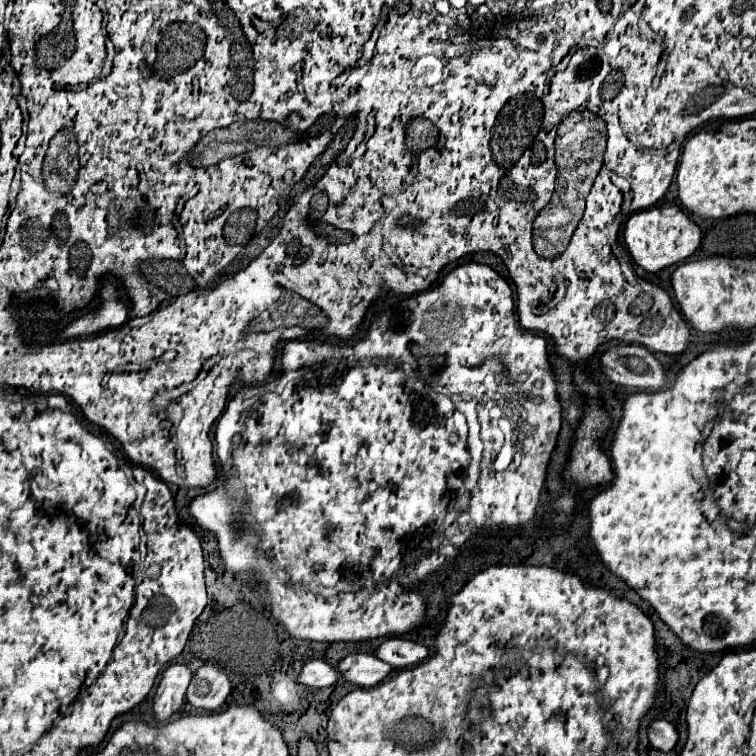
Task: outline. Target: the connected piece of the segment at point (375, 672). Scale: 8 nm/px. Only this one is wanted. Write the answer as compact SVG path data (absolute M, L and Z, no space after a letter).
M353 653L339 663L339 671L351 683L369 689L373 685L379 685L383 679L387 679L395 671L395 667L389 667L389 663L369 653Z

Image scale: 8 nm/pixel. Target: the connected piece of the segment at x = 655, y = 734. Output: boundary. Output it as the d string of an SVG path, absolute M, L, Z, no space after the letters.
M653 719L651 725L647 727L647 737L651 747L661 749L661 751L671 751L677 743L677 731L669 721L663 719Z

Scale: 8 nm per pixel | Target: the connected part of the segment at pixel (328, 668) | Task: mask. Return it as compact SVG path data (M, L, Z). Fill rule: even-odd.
M315 659L303 667L297 681L309 687L331 687L337 683L339 677L341 673L337 671L337 667L329 665L325 659Z

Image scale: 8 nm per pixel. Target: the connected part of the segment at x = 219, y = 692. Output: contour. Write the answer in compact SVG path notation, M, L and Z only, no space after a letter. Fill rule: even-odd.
M205 663L197 669L197 673L189 683L187 701L195 709L215 711L225 703L229 691L231 691L231 681L227 671L219 665Z

